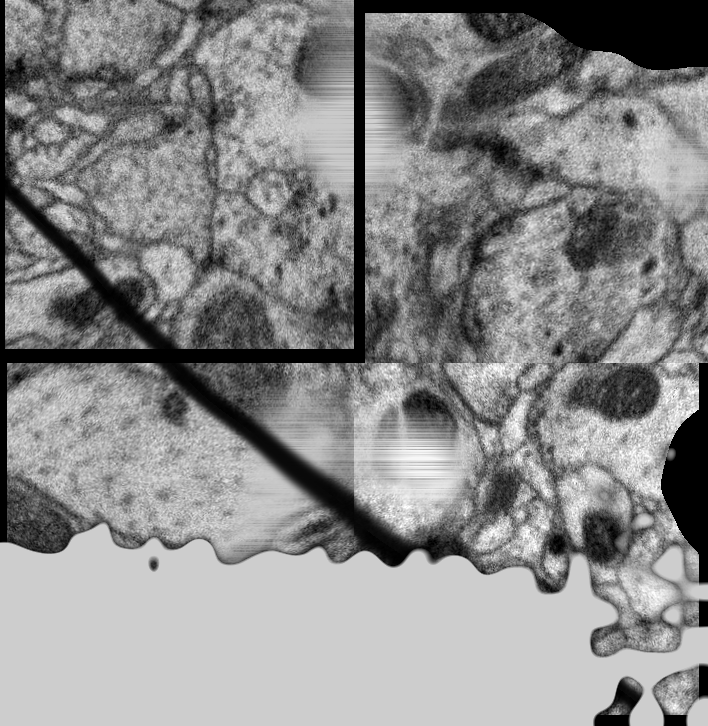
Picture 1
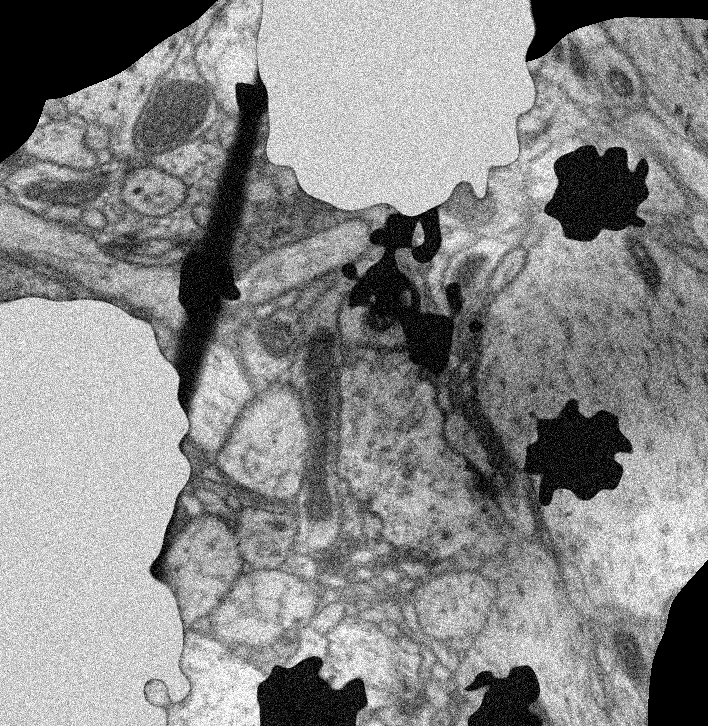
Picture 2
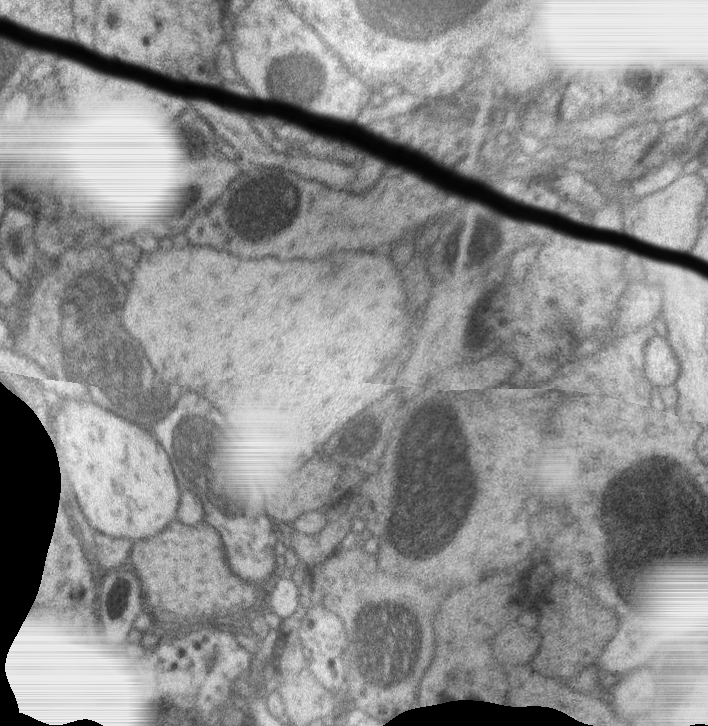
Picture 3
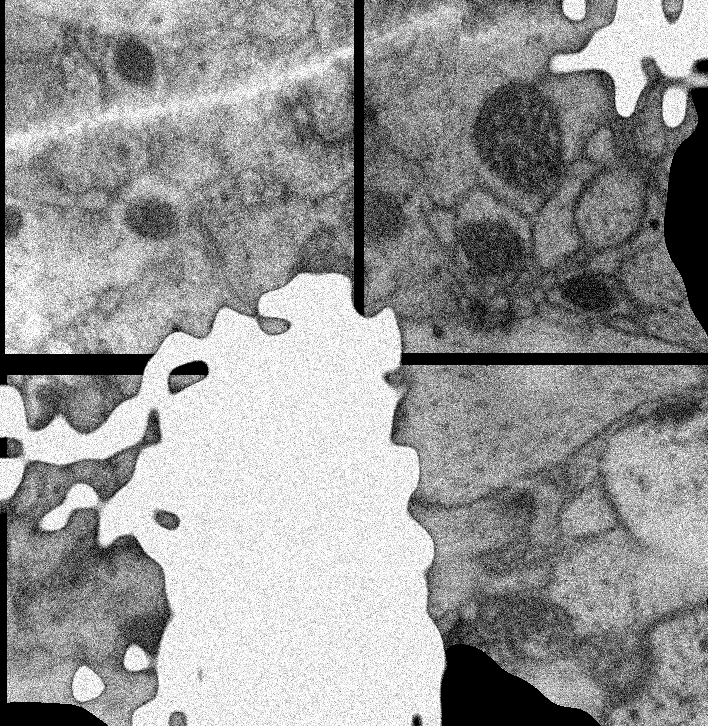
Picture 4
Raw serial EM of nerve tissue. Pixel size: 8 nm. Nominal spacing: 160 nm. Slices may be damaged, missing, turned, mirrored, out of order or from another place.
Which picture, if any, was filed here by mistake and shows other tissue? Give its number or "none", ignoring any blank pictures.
2

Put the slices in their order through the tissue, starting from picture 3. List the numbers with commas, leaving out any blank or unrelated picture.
3, 1, 4

